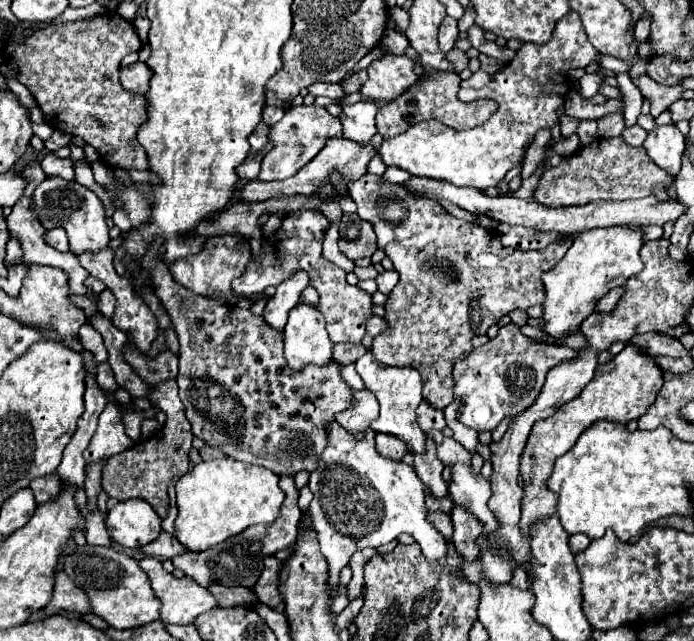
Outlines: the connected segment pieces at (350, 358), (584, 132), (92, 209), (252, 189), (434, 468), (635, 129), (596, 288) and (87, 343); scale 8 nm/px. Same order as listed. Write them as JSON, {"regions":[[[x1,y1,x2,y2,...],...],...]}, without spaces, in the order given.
{"regions":[[[335,344,333,346,333,358,339,364,353,364,363,354,365,354,363,344]],[[583,120,581,126,577,128,577,136,581,140,581,146,589,146,591,142,597,140,597,120]],[[47,176,33,192,31,210,37,212,43,228,63,228,69,236,71,252,81,254,85,250,101,250,109,244,109,226,105,222,105,208,97,194,77,180,63,180,61,176]],[[329,140,329,144,325,144,325,148,309,162,305,164,305,168,301,168,301,172,297,172,295,176,287,178,287,180,277,180,277,182,261,182,261,180,253,180,241,186,239,198,241,200,249,200,249,202,257,202,257,200,269,200,269,198,277,198,277,196,291,196,291,194,315,194,319,192,323,186,333,184,333,172,339,172,343,176,343,184,347,186,353,180,359,180,365,172,367,172,367,162,375,156,375,150,371,144,361,146,361,144,353,144,351,140]],[[427,438,427,450,425,450,425,454,421,454,421,456,413,454,413,456,415,456,415,464,413,464,413,468,415,468,417,476,429,486,431,496,433,496,433,498,439,498,439,500,441,500,441,498,447,498,447,496,449,496,447,482,445,482,443,476,441,476,445,464,437,458,433,440]],[[641,126,626,127,622,132,622,137,631,146,643,146,647,132]],[[609,226,591,228,573,238,567,254,543,276,545,284,545,326,543,330,553,338,563,338,569,328,579,326,591,312,595,302,605,296,611,288,625,284,629,276,641,272,639,250,643,246,643,228,631,226]],[[85,324,85,326,81,328,79,336,81,336,81,344,95,354,97,362,103,362,103,360,109,358,107,348,105,348,105,344,103,344,103,338,101,338,101,334,99,334,95,328,91,328,89,324]]]}

